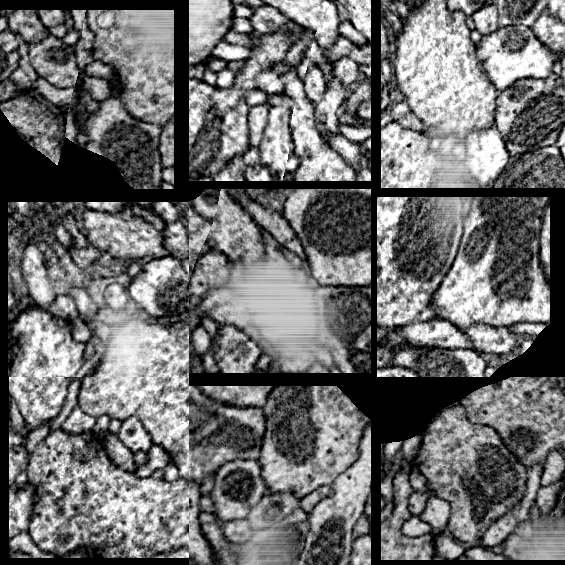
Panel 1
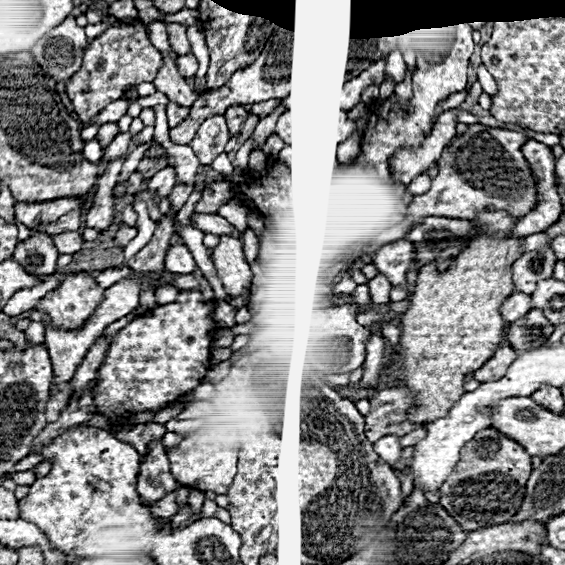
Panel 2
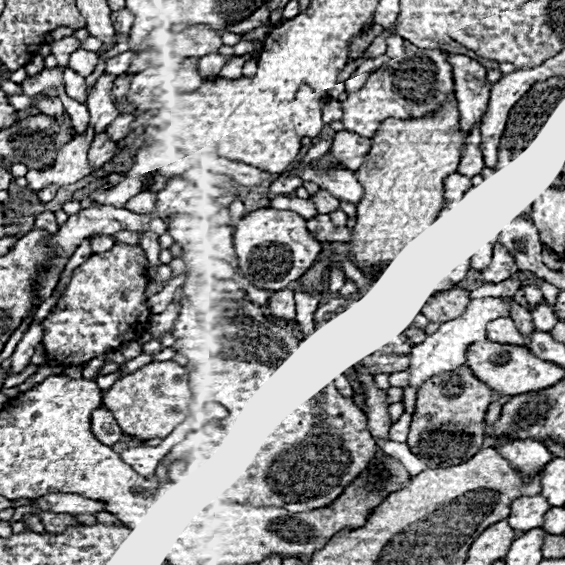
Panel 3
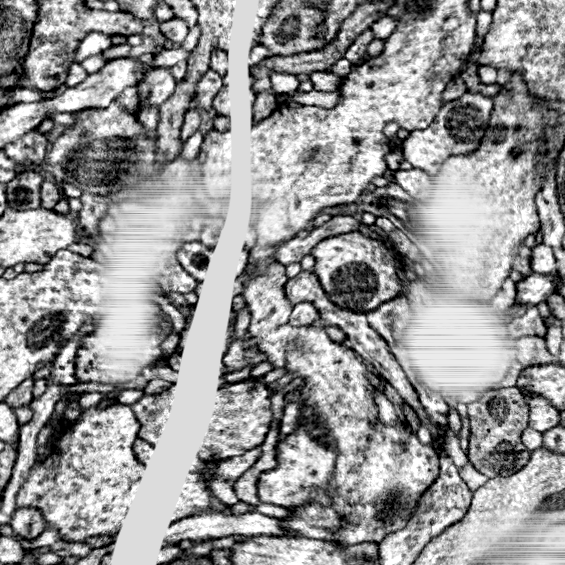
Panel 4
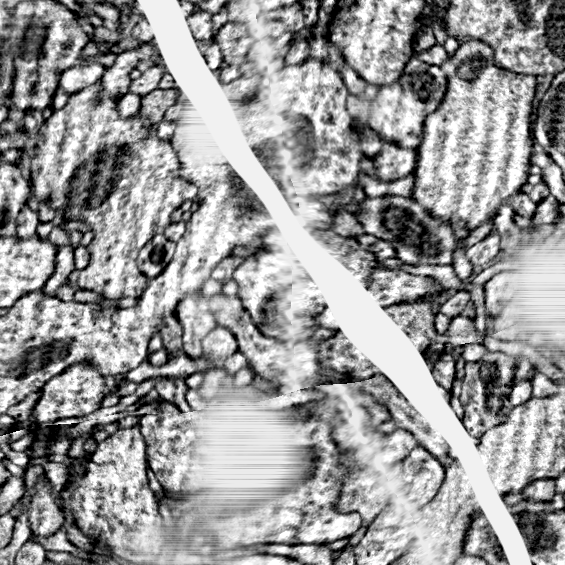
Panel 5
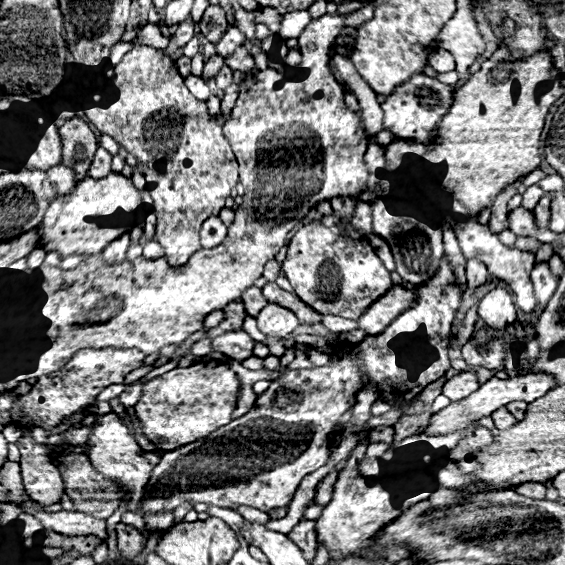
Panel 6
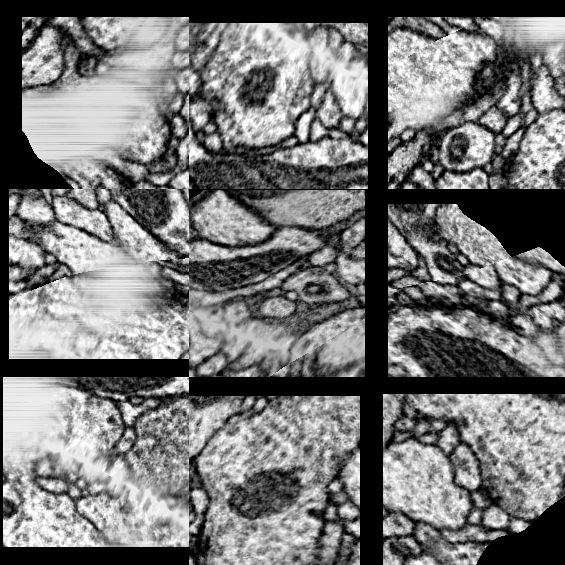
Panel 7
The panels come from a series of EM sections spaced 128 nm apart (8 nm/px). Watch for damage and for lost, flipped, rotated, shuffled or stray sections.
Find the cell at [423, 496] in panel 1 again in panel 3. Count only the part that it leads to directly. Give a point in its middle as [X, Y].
[116, 0]

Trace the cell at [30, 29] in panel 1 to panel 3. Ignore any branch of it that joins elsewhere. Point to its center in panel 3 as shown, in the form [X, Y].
[34, 142]

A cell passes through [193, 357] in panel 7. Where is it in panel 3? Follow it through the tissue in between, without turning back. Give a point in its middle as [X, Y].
[503, 266]

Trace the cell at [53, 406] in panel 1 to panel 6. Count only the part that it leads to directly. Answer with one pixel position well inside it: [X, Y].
[62, 395]

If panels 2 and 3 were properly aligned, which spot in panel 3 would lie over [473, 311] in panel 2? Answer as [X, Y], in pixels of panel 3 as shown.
[397, 225]

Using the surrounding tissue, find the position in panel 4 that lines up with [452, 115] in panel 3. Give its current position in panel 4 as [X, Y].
[505, 169]

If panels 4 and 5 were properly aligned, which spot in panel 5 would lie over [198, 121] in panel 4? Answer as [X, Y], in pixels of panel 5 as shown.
[174, 125]

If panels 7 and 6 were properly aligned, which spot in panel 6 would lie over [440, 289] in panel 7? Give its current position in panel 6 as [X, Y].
[307, 507]

